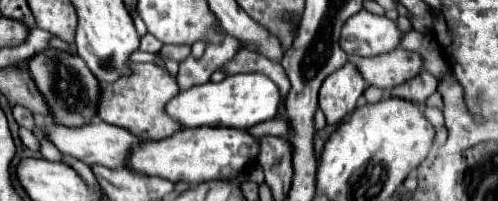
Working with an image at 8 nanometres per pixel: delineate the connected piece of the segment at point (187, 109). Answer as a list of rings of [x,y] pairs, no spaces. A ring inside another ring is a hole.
[[[242,73],[230,75],[220,83],[204,83],[192,89],[180,91],[166,103],[166,113],[178,121],[182,127],[234,127],[244,129],[256,123],[274,119],[278,115],[280,93],[272,79],[262,73]]]

